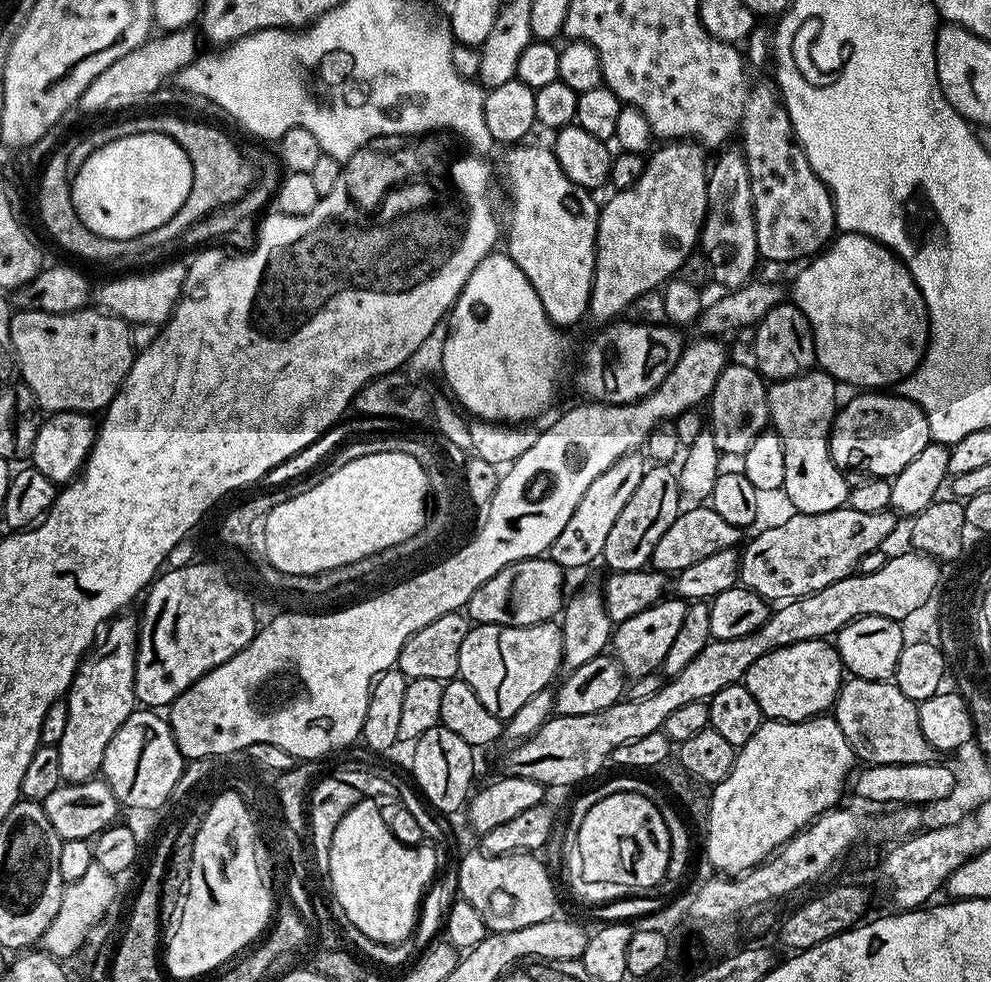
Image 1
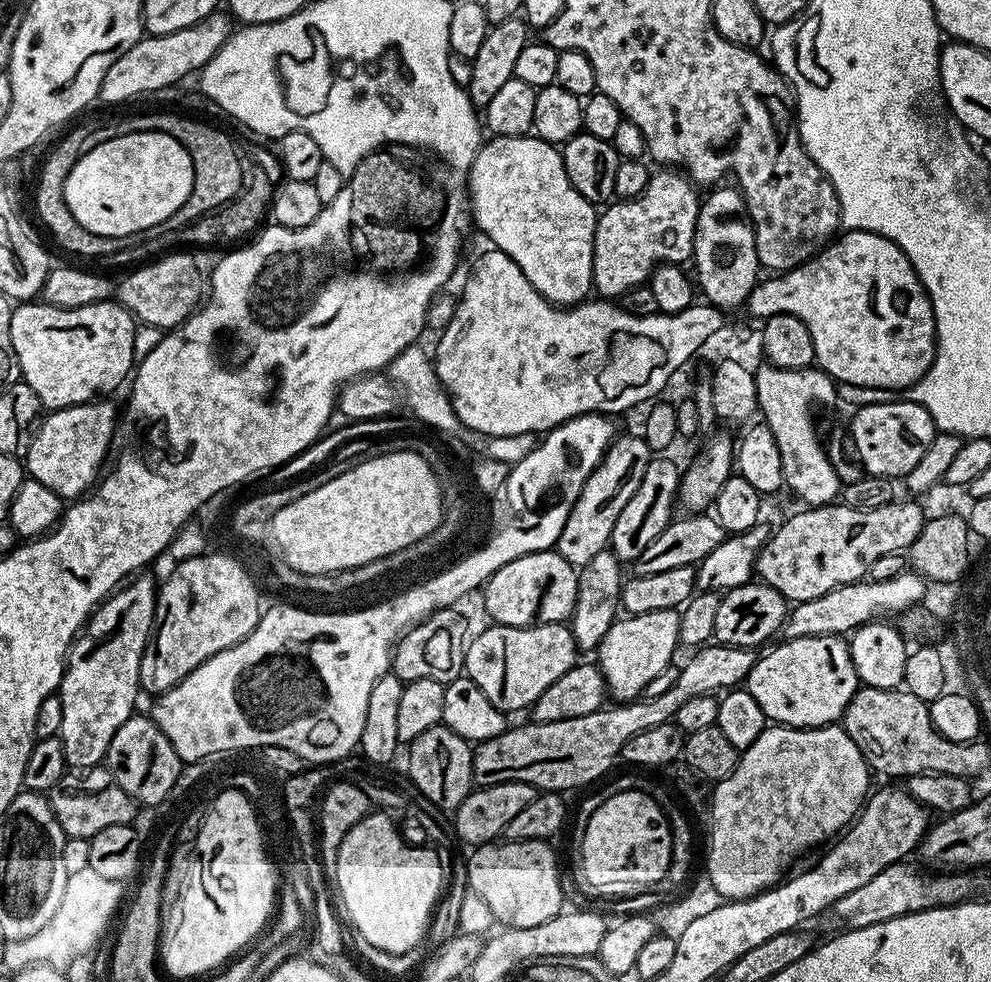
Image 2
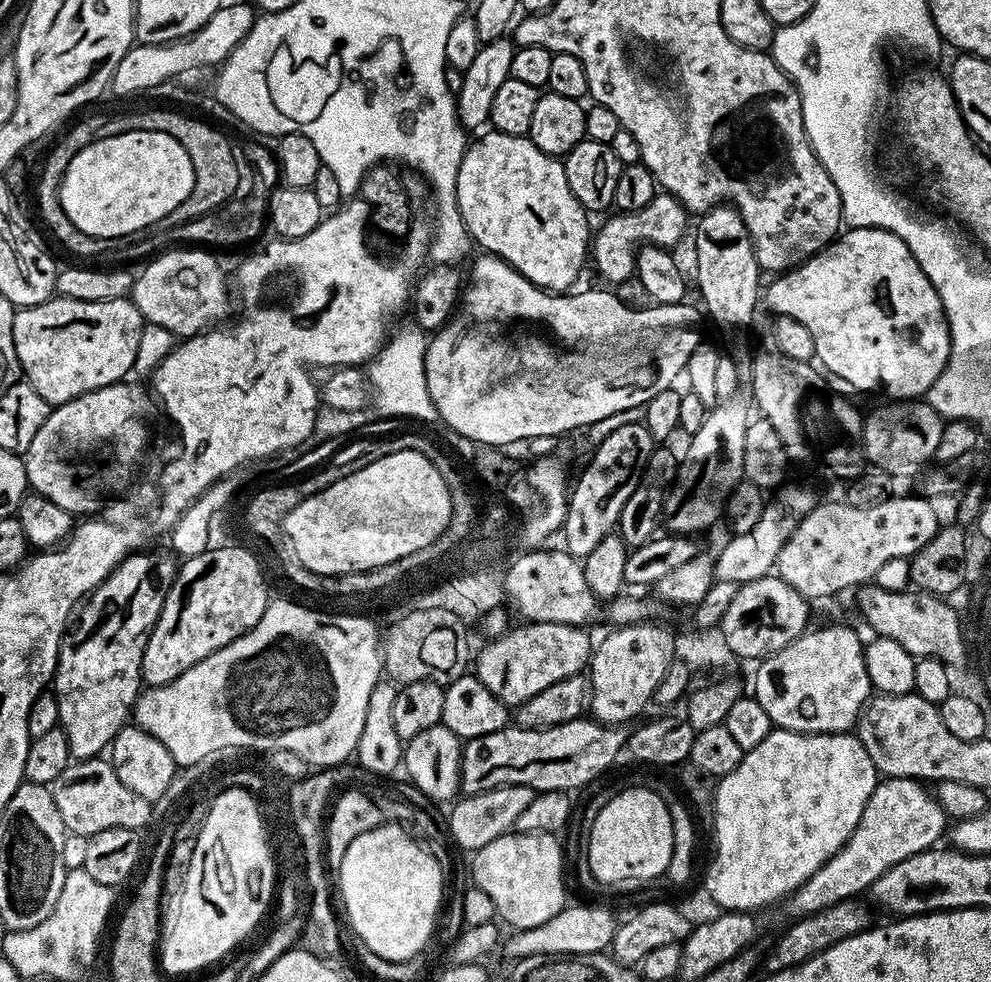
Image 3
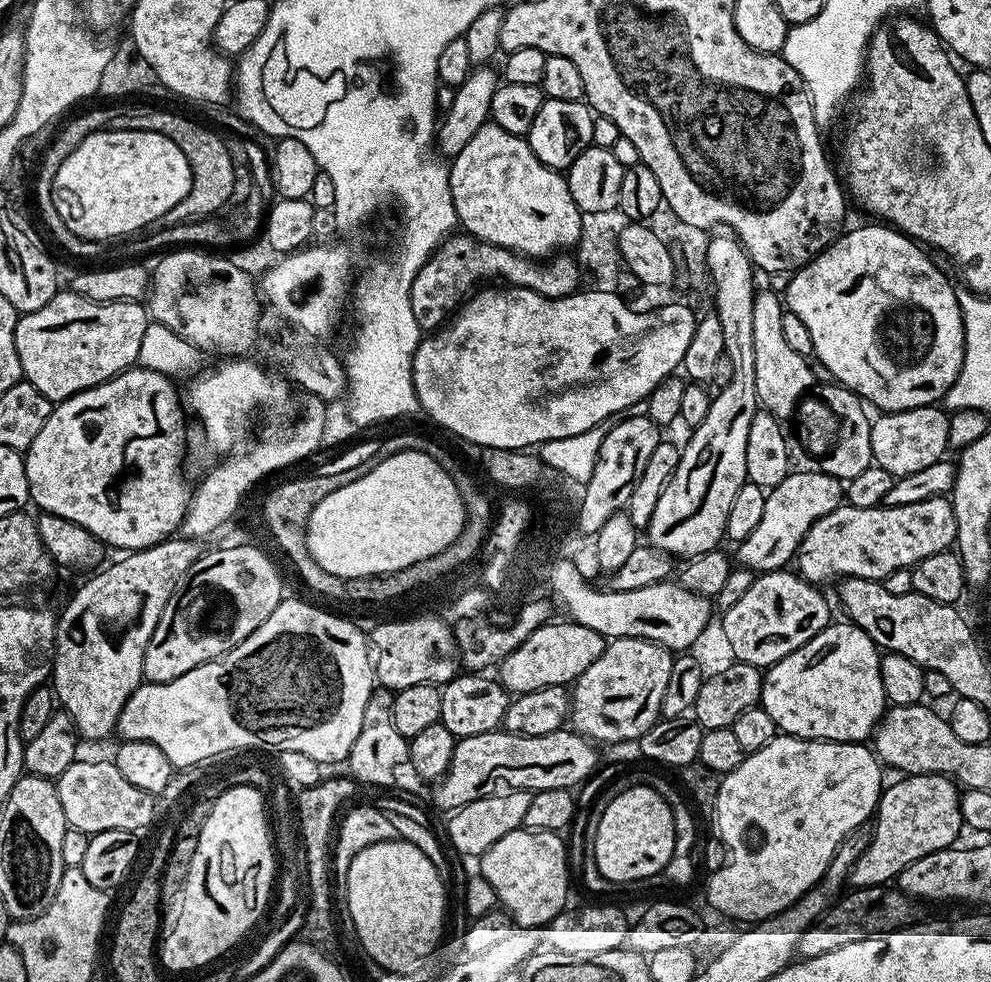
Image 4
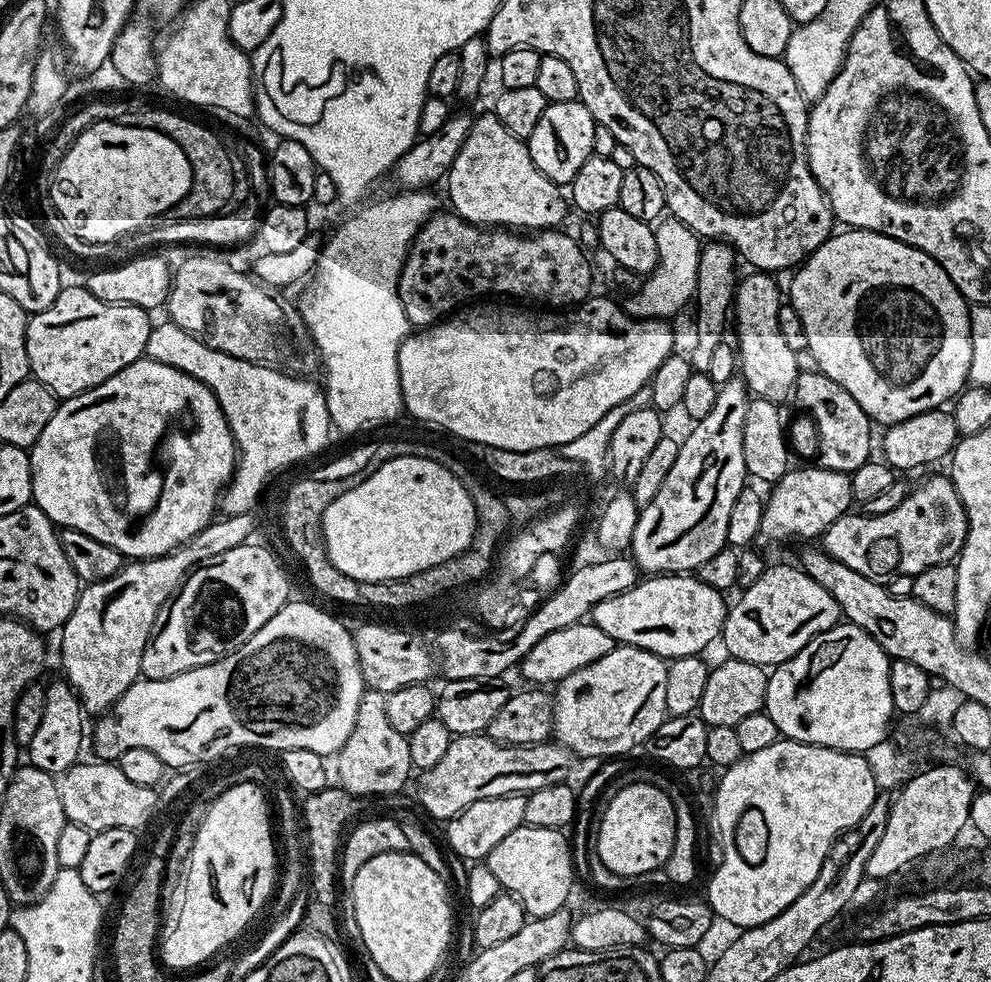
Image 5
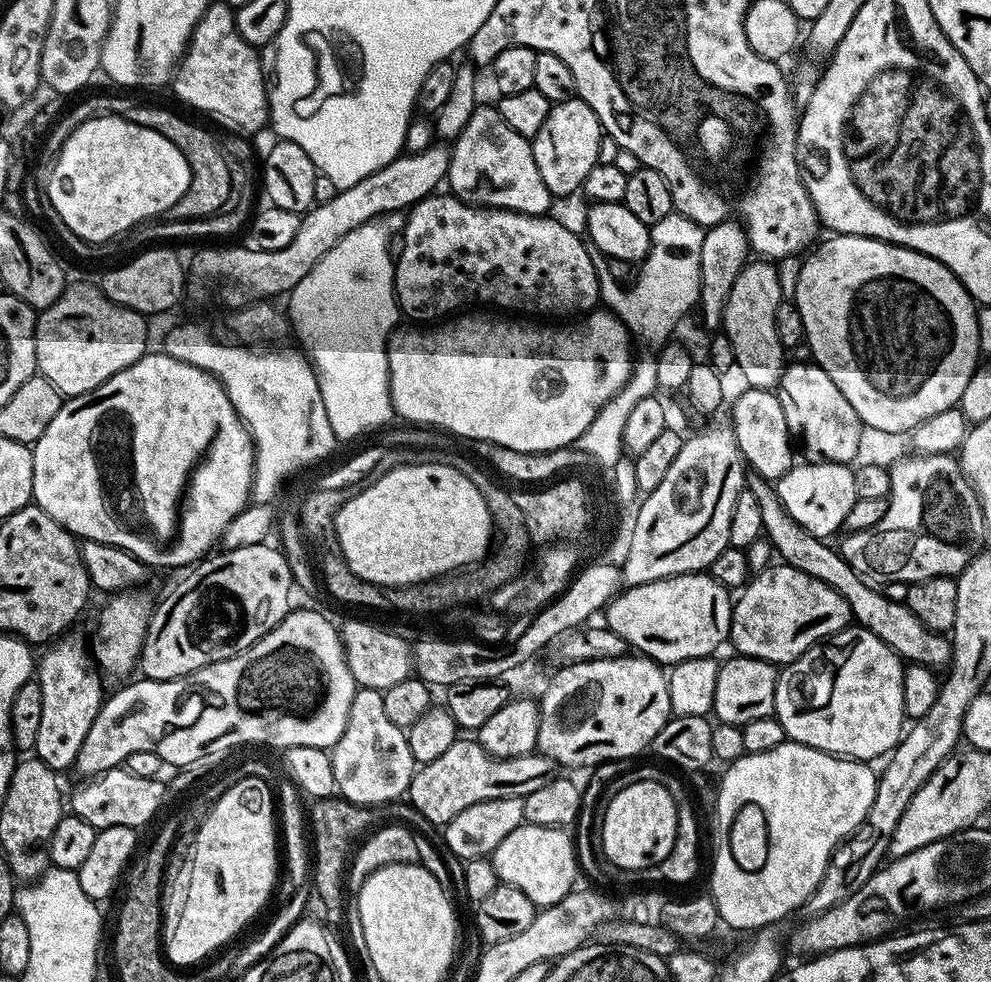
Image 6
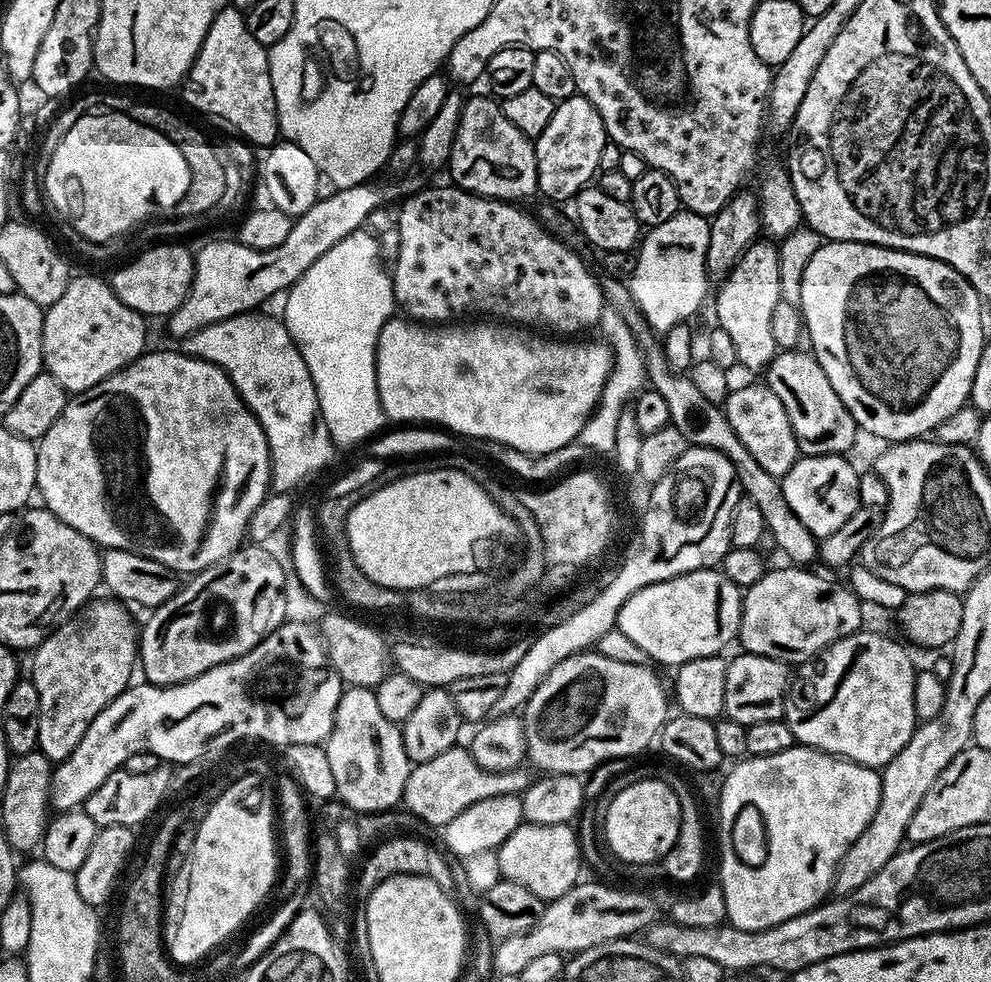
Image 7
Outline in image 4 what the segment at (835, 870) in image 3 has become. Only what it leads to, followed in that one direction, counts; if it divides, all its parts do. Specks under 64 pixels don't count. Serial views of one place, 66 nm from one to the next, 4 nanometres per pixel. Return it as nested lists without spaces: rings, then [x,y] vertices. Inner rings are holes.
[[[905,775],[897,784],[890,784],[881,791],[880,801],[876,803],[868,847],[852,867],[852,888],[874,888],[895,881],[910,862],[953,847],[959,841],[956,839],[960,836],[960,828],[965,827],[960,809],[962,792],[949,776]]]

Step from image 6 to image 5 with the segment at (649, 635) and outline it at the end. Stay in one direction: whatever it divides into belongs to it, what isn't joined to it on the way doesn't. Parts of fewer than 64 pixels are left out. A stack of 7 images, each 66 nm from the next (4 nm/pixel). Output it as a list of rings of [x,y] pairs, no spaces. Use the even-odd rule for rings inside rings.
[[[652,574],[627,588],[622,594],[598,602],[592,607],[590,620],[598,626],[598,630],[606,630],[612,641],[653,652],[655,656],[662,656],[665,661],[671,662],[679,656],[701,655],[707,644],[712,644],[715,640],[717,643],[721,639],[726,615],[724,600],[725,593],[714,590],[714,586],[706,586],[706,582],[695,575]]]

